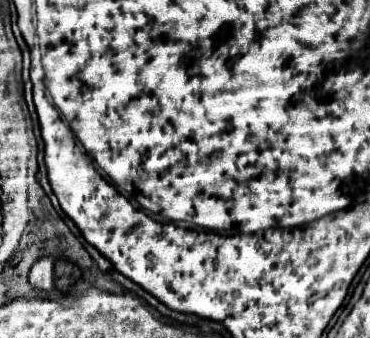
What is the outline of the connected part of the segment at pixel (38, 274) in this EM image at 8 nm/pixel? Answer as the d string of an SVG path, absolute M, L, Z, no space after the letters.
M50 256L40 258L30 270L30 284L36 290L52 290L54 288L54 260Z

